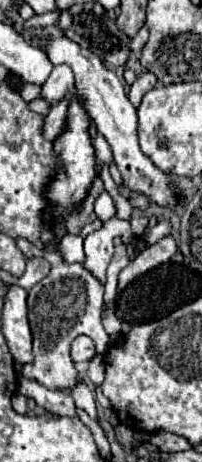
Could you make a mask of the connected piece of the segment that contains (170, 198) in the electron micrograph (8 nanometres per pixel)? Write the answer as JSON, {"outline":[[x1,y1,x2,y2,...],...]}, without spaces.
{"outline":[[65,35,49,37,47,41,39,39,39,45,45,49,45,53,47,53,47,57,49,57,49,61,53,65,65,63,65,65,69,65,73,69,77,93,83,97,85,107,87,107,87,111,89,111,89,115,93,119,95,129,109,141,109,145,113,149,115,163,117,163,117,167,121,171,123,185,127,189,131,189,131,191,141,191,141,193,149,195,151,201,157,203,157,205,161,205,161,207,173,209,179,189,171,187,169,185,169,175,163,173,163,171,159,171,151,163,151,159,147,159,143,155,143,151,139,149,139,139,137,139,137,109,127,99,125,89,123,89,121,81,117,79,117,75,113,71,105,69,103,63,101,63,101,59,95,53,79,47,77,43,73,43]]}

